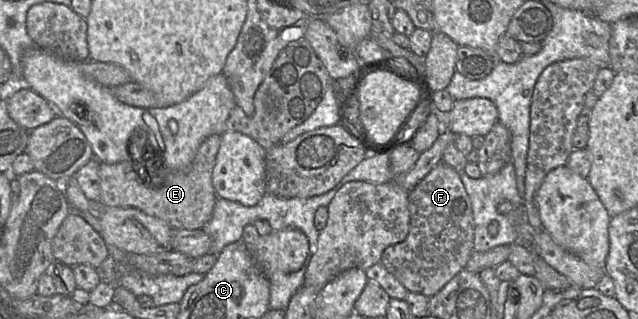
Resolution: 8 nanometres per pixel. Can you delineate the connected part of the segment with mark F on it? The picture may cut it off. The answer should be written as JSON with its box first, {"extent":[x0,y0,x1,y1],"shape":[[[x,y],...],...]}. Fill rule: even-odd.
{"extent":[380,163,474,297],"shape":[[[439,163],[409,192],[409,232],[403,242],[388,246],[380,262],[409,292],[427,297],[437,294],[465,267],[474,251],[474,219],[470,197],[457,170]]]}

